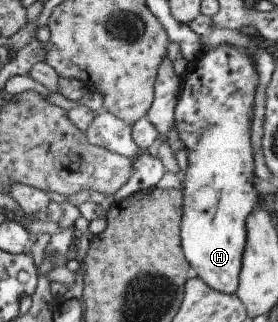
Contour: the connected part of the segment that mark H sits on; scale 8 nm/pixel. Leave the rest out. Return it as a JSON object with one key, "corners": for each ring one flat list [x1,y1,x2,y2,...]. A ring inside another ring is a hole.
{"corners":[[222,44,215,48,207,47,203,50,201,56,197,60,193,60,192,64,187,64,180,79,180,90,176,98,174,106,174,124,178,137,185,148,187,166,181,173,181,188,182,188,182,216,180,220,180,246,187,264,195,270,196,276,203,280,203,284,207,284,211,290,221,292,221,294,234,294,237,288,238,274,241,268,241,258,246,239,246,224,245,219,249,216,249,212,260,203,261,196,254,188,252,178,255,177,253,158,251,158,251,143,250,143,250,128,251,108,253,108,253,98,258,84,258,74,255,68,256,64,251,62,251,58,245,54,243,48]]}

